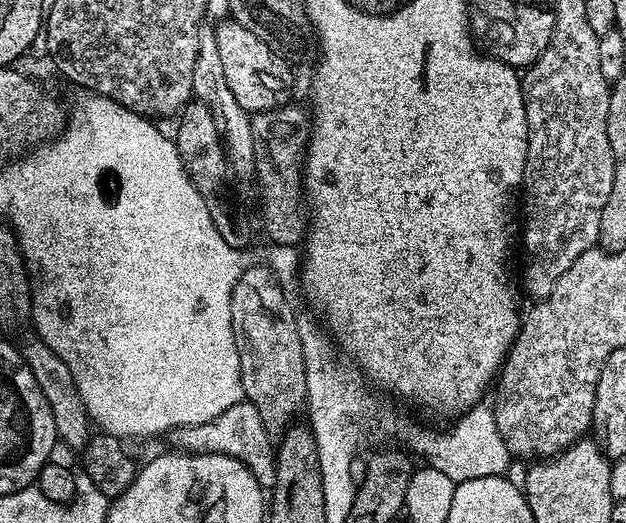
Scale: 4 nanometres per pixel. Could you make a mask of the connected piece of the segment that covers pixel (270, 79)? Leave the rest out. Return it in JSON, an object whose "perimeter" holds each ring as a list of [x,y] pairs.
{"perimeter":[[[223,19],[215,26],[213,36],[221,58],[221,67],[225,70],[225,83],[229,83],[233,99],[237,99],[237,103],[241,103],[241,107],[250,114],[288,104],[292,100],[291,88],[295,85],[295,77],[291,74],[292,66],[287,58],[274,53],[269,43],[257,39],[253,31],[241,27],[241,23],[235,20]]]}

